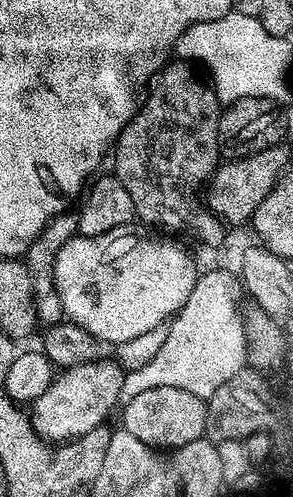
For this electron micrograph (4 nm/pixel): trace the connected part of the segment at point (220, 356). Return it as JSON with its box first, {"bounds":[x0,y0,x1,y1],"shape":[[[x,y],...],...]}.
{"bounds":[121,268,247,401],"shape":[[[218,268],[203,271],[188,294],[188,302],[169,321],[164,346],[144,366],[123,375],[121,399],[131,400],[156,386],[176,386],[176,390],[188,390],[188,394],[207,401],[228,378],[243,371],[247,367],[246,322],[243,309],[238,309],[238,292],[240,296],[235,273],[233,276]]]}

